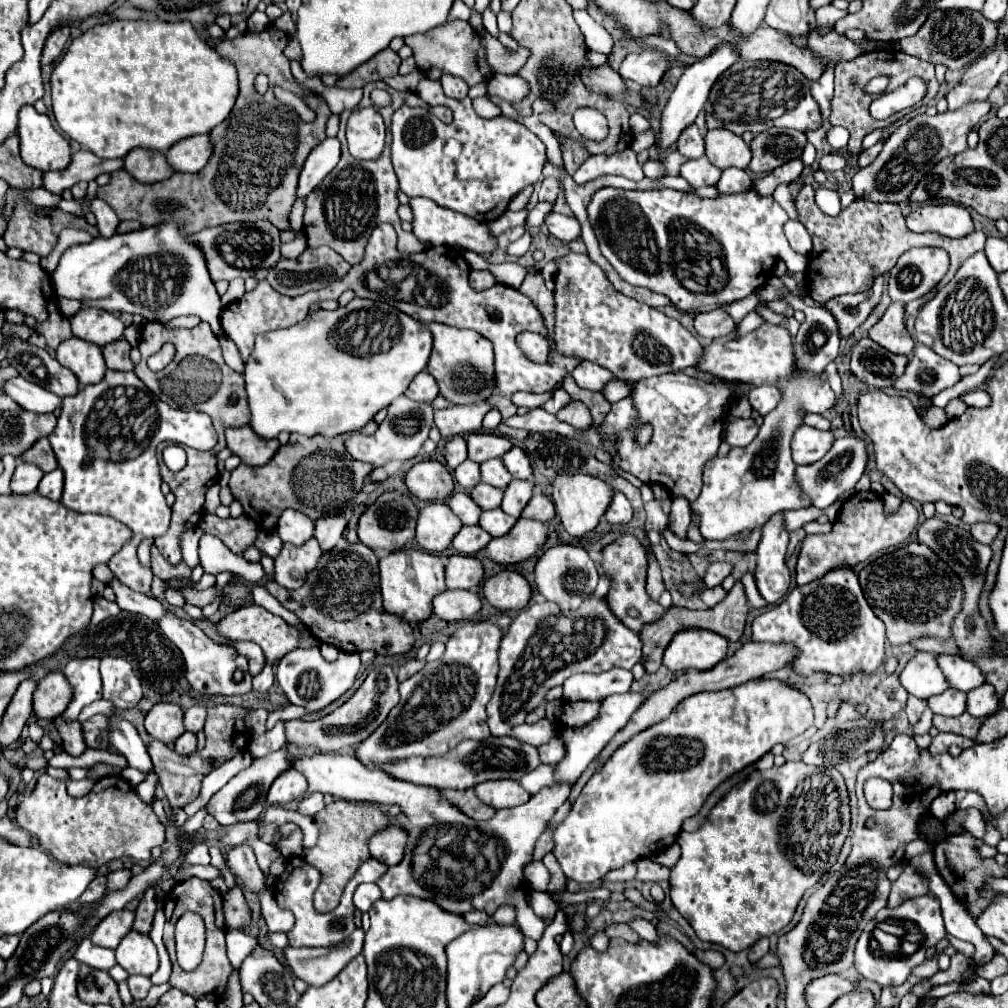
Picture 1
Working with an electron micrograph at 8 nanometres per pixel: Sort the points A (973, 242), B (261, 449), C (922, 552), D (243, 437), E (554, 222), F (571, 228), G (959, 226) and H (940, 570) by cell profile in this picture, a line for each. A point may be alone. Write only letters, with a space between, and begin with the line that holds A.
A
B D
C H
E F
G

